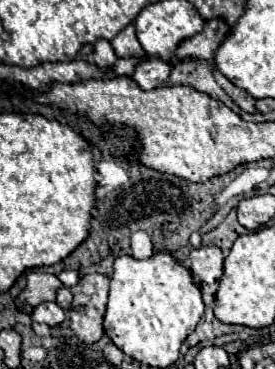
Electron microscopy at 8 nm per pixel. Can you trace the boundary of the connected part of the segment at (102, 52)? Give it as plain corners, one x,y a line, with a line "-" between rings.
97,40
95,46
93,46
93,54
89,56
93,64
97,64
99,68
109,68
117,62
117,54
113,50
113,46
107,42
107,40

